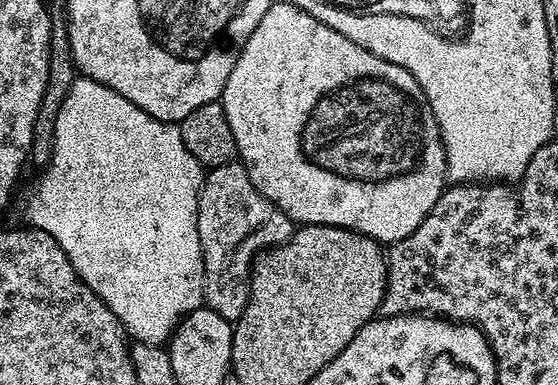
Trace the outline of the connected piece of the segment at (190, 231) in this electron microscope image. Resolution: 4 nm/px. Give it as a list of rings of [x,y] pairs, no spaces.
[[[77,78],[72,88],[65,95],[60,113],[57,114],[55,141],[52,146],[52,158],[42,169],[43,177],[35,188],[35,193],[27,200],[26,223],[32,228],[45,230],[65,250],[69,262],[77,270],[77,274],[92,288],[97,295],[113,310],[113,314],[123,324],[123,330],[132,341],[141,344],[166,345],[171,333],[179,327],[183,317],[197,310],[204,303],[203,294],[203,251],[201,238],[197,230],[197,202],[199,191],[203,185],[205,169],[202,164],[185,150],[185,142],[181,142],[181,130],[178,124],[166,124],[133,106],[129,98],[121,98],[117,90],[109,90],[109,86],[101,86],[101,82],[93,82],[86,78]]]

